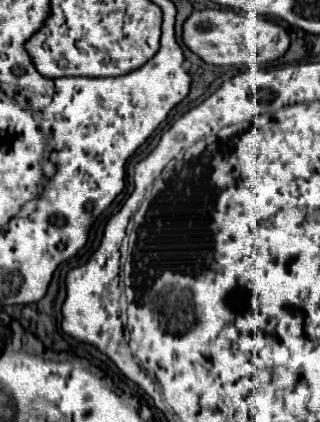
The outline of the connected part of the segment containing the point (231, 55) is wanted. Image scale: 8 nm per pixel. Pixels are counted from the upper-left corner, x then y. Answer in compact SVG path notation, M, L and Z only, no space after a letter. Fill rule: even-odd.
M202 9L194 11L184 23L184 43L192 53L210 65L262 65L280 59L290 45L286 29L256 13L238 15L228 9Z

